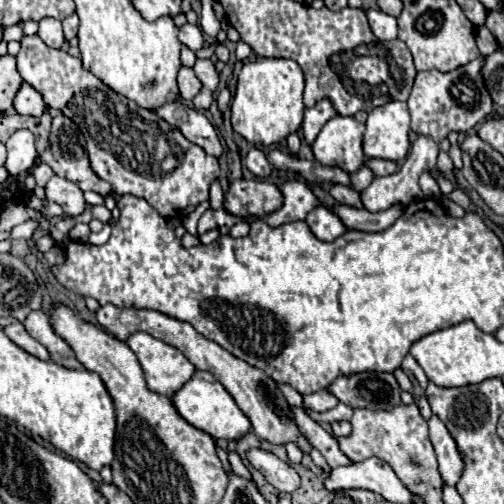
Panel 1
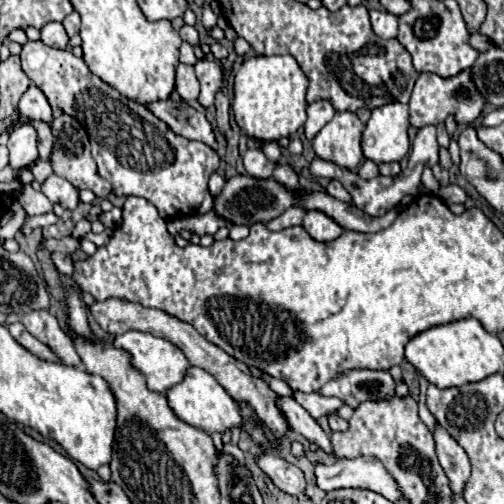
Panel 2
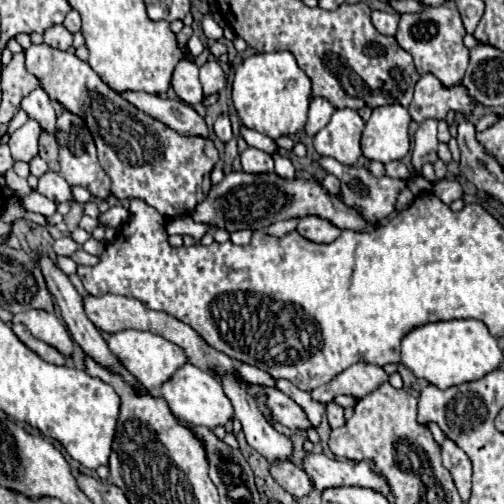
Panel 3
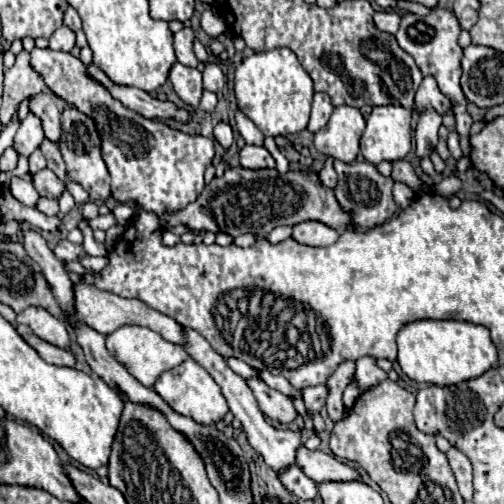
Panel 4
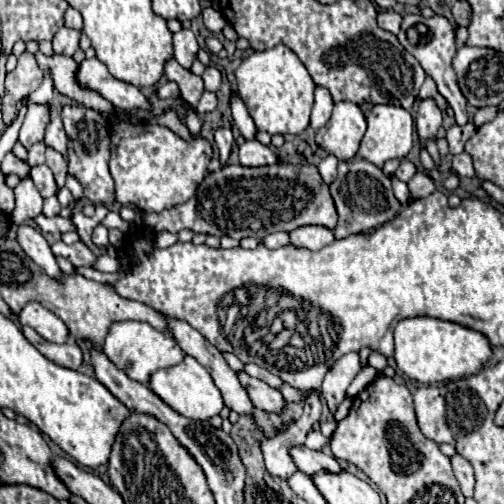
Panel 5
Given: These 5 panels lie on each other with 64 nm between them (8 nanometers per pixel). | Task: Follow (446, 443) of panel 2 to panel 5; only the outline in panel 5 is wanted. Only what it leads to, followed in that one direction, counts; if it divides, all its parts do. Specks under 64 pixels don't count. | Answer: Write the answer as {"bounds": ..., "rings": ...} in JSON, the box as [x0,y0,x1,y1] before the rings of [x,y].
{"bounds":[452,454,474,498],"rings":[[[456,454],[452,458],[452,468],[454,468],[454,474],[460,482],[460,488],[462,488],[462,494],[466,498],[472,498],[474,496],[474,468],[468,460],[464,460],[460,454]]]}

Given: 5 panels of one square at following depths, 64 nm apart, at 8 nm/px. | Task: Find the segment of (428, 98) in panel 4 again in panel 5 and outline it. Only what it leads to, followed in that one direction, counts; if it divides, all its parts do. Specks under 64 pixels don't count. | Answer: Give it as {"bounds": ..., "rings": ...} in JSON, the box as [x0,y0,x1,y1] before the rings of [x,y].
{"bounds":[418,76,448,110],"rings":[[[428,76],[426,80],[424,80],[424,83],[422,84],[422,87],[420,88],[420,94],[418,94],[420,98],[434,98],[438,104],[440,104],[440,108],[444,110],[448,104],[446,104],[446,100],[438,94],[438,90],[436,90],[436,84],[434,84],[434,80]]]}

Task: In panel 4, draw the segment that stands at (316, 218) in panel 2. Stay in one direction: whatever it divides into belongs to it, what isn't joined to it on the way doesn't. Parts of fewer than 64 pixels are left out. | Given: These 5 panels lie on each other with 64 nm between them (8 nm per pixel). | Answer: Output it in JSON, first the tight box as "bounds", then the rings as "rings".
{"bounds":[292,222,338,246],"rings":[[[304,222],[304,224],[296,224],[294,230],[292,230],[292,238],[300,244],[306,244],[306,246],[330,246],[338,240],[338,232],[328,228],[326,224],[320,224],[320,222]]]}

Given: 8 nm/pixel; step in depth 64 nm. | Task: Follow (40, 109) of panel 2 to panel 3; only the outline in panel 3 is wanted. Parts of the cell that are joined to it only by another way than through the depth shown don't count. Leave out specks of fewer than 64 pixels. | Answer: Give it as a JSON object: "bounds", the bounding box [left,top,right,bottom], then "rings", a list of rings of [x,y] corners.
{"bounds":[22,88,56,134],"rings":[[[42,88],[32,90],[24,100],[22,100],[22,110],[34,118],[42,130],[46,130],[48,134],[56,134],[56,112],[52,108],[52,102],[48,98],[48,94]]]}

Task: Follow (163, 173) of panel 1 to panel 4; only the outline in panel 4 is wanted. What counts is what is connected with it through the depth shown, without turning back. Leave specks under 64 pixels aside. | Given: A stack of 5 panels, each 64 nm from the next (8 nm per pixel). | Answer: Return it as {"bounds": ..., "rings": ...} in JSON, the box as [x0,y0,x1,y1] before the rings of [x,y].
{"bounds":[32,48,214,212],"rings":[[[34,48],[32,68],[42,74],[46,86],[68,104],[96,120],[102,138],[102,156],[112,176],[112,196],[118,202],[134,202],[146,212],[174,212],[196,200],[204,188],[204,172],[214,158],[214,142],[204,136],[188,136],[164,122],[148,120],[112,100],[102,84],[86,76],[84,64],[68,52]]]}

